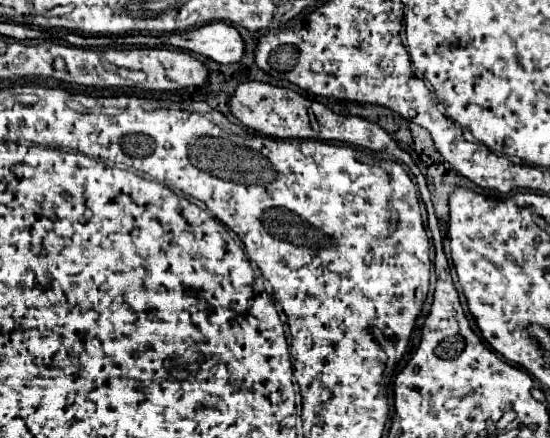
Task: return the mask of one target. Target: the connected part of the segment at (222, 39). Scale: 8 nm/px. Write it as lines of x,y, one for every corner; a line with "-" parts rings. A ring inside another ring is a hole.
216,21
205,24
201,27
193,29
193,31
185,31
185,33
171,33
171,35
123,35
123,37
115,37
113,43
119,45
145,45
145,47
159,47
159,45
171,45
177,49
185,49
185,51
193,51
199,53
215,63
237,63
243,57
243,39
239,35
239,31
229,25
229,23
-
213,29
213,31
209,31

